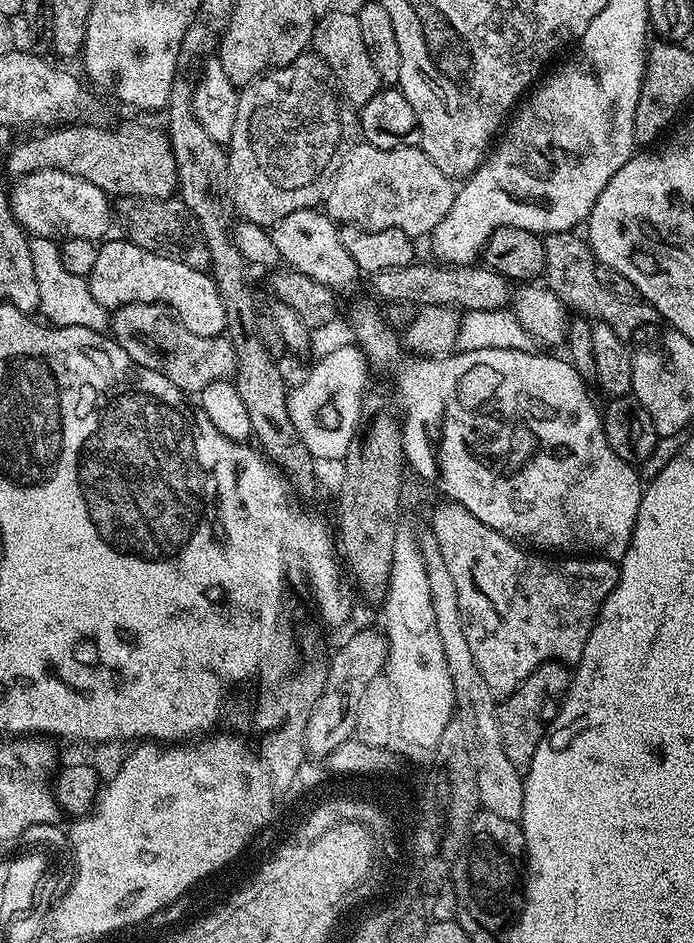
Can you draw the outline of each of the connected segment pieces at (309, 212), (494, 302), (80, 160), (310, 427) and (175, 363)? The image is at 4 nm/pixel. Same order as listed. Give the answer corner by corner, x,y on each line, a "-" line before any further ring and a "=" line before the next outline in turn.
316,208
294,210
294,214
286,214
282,222
275,224
271,233
274,246
278,246
280,259
287,267
337,290
350,287
358,277
354,258
350,258
346,246
342,246
336,221
323,211
=
413,262
404,268
377,272
371,277
372,292
380,302
414,302
417,306
451,306
464,312
507,309
514,288
487,266
439,266
434,262
=
90,122
56,126
51,130
41,131
44,132
41,136
18,141
8,152
9,174
12,178
19,178
38,170
62,170
66,174
74,174
74,178
86,178
86,182
94,182
98,190
107,192
112,198
152,196
155,200
166,200
177,191
176,155
172,152
172,143
163,127
151,128
148,124
120,124
117,128
96,127
100,126
=
349,342
326,353
313,366
312,377
289,391
290,422
294,422
294,430
298,430
298,438
306,442
306,450
310,450
313,460
340,462
350,450
350,442
362,423
366,393
369,391
368,372
367,356
355,343
=
134,302
115,309
110,316
110,336
135,364
162,374
162,378
170,378
185,394
199,394
206,386
236,375
236,348
227,335
203,336
186,330
167,304

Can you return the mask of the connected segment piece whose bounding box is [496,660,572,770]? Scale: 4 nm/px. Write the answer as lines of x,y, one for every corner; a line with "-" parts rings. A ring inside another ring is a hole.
548,660
538,666
538,670
531,672
511,694
499,701
496,713
498,726
502,730
502,750
506,750
506,758
510,758
516,768
527,770
530,762
534,762
534,750
538,750
538,742
542,742
548,725
564,703
571,682
569,665
559,660

